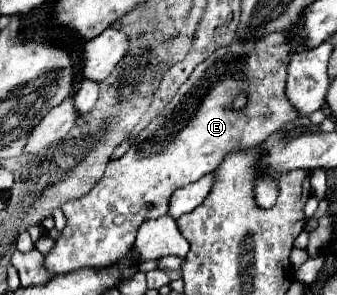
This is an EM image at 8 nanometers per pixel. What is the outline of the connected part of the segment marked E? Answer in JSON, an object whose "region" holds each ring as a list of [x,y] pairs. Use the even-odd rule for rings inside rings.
{"region":[[[271,33],[269,37],[253,43],[233,41],[231,45],[217,49],[209,59],[197,65],[191,77],[177,91],[177,97],[173,97],[171,103],[163,109],[163,113],[157,115],[137,135],[137,139],[131,143],[131,149],[123,157],[111,159],[107,163],[105,175],[93,187],[93,191],[89,191],[77,201],[65,203],[63,213],[67,217],[67,225],[63,229],[63,235],[57,239],[55,249],[45,257],[45,265],[49,265],[53,273],[69,273],[83,267],[111,267],[123,261],[131,253],[137,227],[147,219],[157,219],[165,215],[169,197],[175,189],[191,185],[215,171],[227,153],[259,145],[269,135],[277,133],[283,125],[299,119],[297,109],[289,103],[285,95],[291,45],[283,35],[285,33]],[[243,91],[247,93],[247,105],[243,109],[231,109],[229,103]]]}

